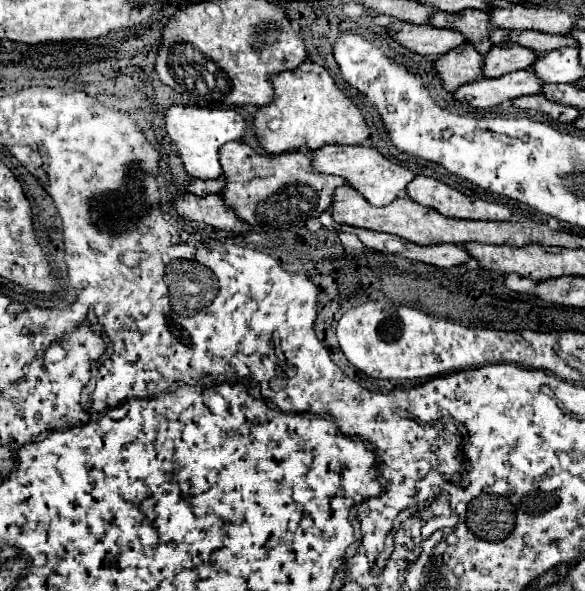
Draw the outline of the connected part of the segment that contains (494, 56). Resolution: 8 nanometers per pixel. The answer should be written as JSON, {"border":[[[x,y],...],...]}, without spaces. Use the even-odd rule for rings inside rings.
{"border":[[[512,42],[496,44],[490,48],[488,54],[484,54],[484,76],[486,78],[500,78],[508,72],[526,70],[536,60],[536,52],[530,52],[528,48],[522,48]]]}

